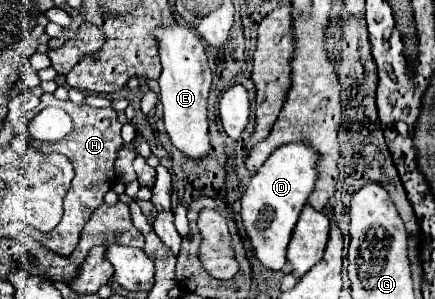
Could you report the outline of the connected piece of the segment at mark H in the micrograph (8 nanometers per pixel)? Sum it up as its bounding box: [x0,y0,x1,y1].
[25,94,123,256]

